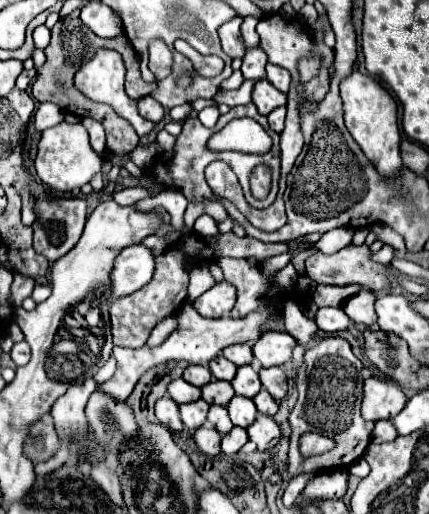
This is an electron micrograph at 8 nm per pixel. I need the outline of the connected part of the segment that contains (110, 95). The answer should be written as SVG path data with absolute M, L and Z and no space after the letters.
M98 48L96 54L94 54L90 60L82 62L82 66L80 66L80 70L76 72L76 78L74 78L74 80L76 80L76 86L78 86L90 100L102 102L102 104L110 104L110 106L116 110L118 116L126 118L126 120L134 126L134 130L138 132L138 136L144 136L144 134L148 134L148 132L154 128L154 122L142 118L140 112L138 112L136 100L132 100L132 98L124 92L124 76L126 76L126 68L124 68L122 56L120 56L118 52L114 52L114 50Z

